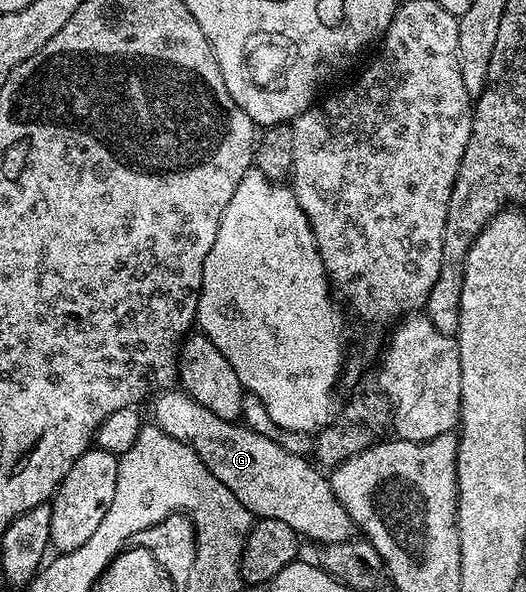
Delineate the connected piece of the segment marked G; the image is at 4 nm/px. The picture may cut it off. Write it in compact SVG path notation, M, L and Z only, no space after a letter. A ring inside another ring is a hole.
M176 388L156 394L151 404L152 424L183 444L190 445L207 467L207 471L211 471L211 475L215 475L215 479L219 479L219 483L223 483L223 487L227 487L227 491L231 491L231 495L235 495L235 499L239 499L239 503L243 503L243 507L247 507L254 518L279 519L279 523L287 523L287 527L291 527L302 538L310 537L313 541L321 541L322 546L347 541L354 536L355 526L351 515L347 515L343 503L339 503L339 499L333 494L328 476L324 472L321 474L322 470L312 460L309 462L304 456L285 450L278 441L255 432L244 423L219 419L219 415L207 411L207 407L200 405L195 398L188 397L184 391Z

